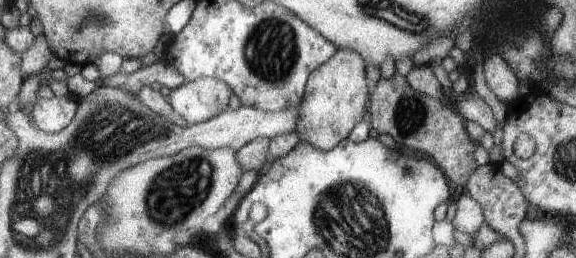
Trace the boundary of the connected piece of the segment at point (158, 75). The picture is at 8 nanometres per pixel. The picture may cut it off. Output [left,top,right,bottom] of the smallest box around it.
[97,60,185,96]

